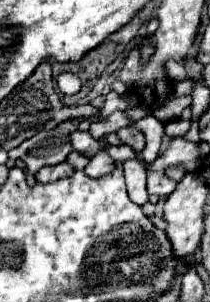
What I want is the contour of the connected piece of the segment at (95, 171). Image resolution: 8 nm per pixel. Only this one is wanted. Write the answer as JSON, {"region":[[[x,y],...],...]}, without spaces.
{"region":[[[97,153],[95,157],[89,159],[85,167],[85,175],[89,177],[103,177],[115,169],[115,161],[107,153]]]}

